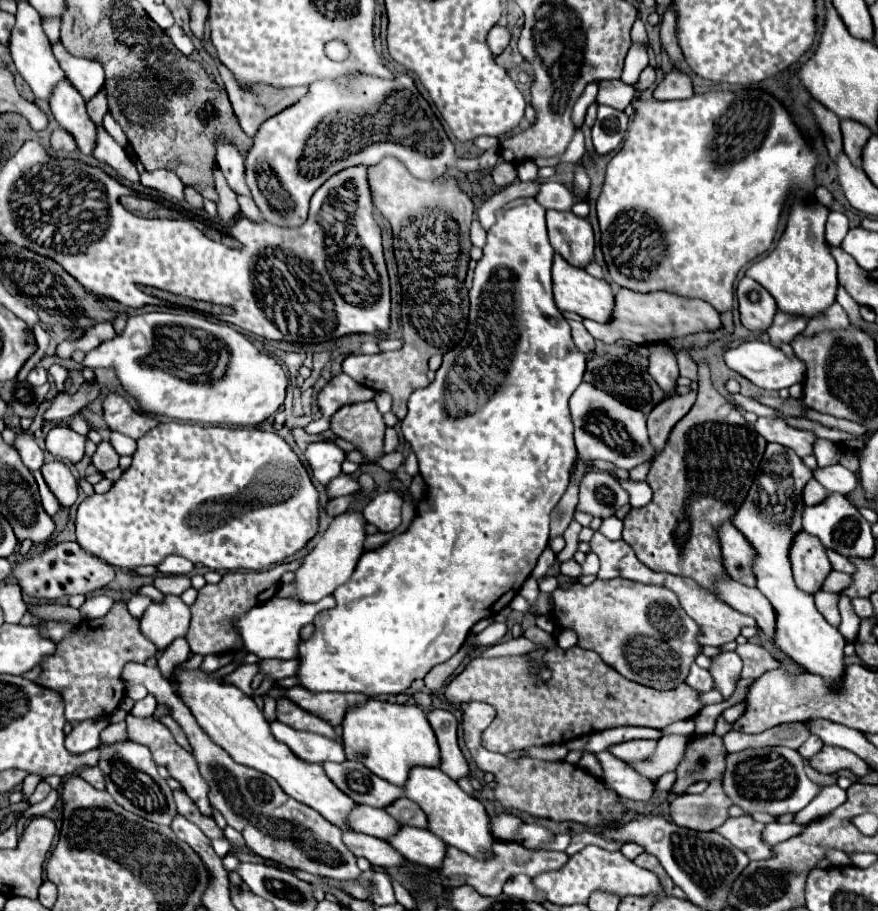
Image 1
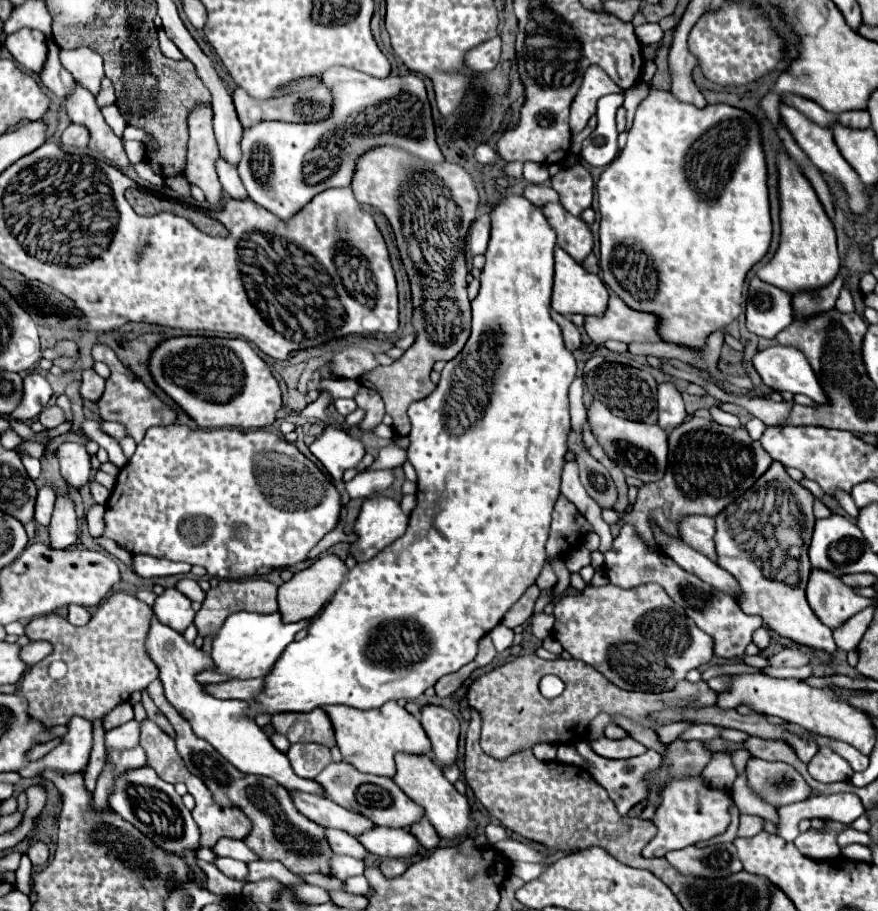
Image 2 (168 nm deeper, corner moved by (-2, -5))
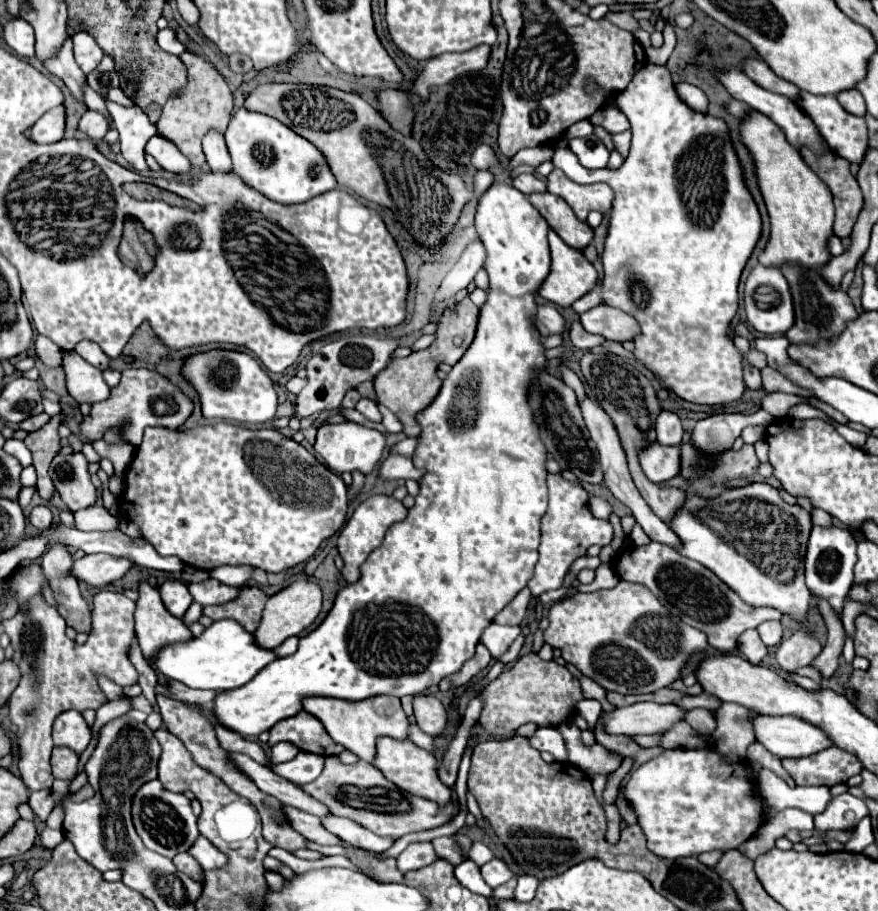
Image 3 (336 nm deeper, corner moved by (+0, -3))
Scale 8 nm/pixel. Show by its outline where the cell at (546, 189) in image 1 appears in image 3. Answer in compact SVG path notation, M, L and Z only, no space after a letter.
M522 173L522 175L518 175L518 177L512 181L512 185L514 185L518 191L522 191L524 195L544 193L544 191L546 191L546 183L544 183L542 179L538 179L536 175L532 175L532 173Z

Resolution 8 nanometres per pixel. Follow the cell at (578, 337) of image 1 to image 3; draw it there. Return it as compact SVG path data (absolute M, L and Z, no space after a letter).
M540 305L536 315L536 327L542 333L542 337L550 335L562 335L564 333L564 319L552 305Z

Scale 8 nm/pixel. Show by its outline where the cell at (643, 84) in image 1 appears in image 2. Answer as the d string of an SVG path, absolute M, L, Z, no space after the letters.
M640 81L638 85L634 85L632 89L626 91L626 99L624 99L624 109L626 109L626 131L632 127L632 117L634 117L634 111L638 107L638 103L648 95L648 85L644 81Z

